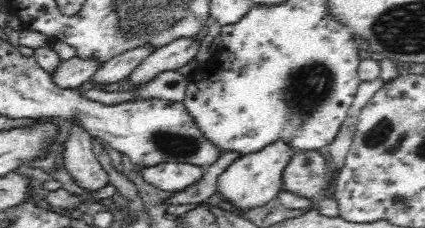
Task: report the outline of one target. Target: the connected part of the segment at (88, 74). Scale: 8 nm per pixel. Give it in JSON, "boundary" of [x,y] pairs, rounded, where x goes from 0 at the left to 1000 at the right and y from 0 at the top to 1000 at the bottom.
{"boundary":[[[181,241],[151,268],[136,320],[122,329],[122,342],[141,382],[179,390],[193,364],[216,355],[245,276],[247,268],[235,246],[191,254]]]}

